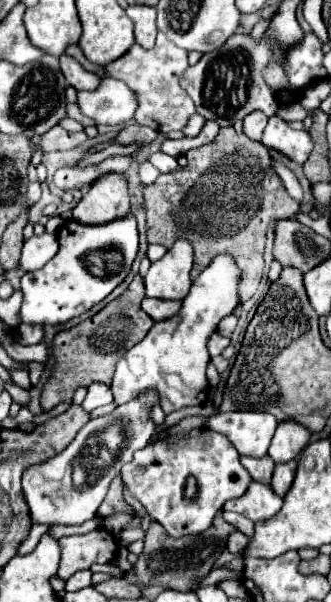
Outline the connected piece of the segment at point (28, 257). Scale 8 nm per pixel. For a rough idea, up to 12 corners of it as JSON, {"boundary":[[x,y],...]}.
{"boundary":[[50,233],[24,241],[20,267],[42,269],[56,255]]}

